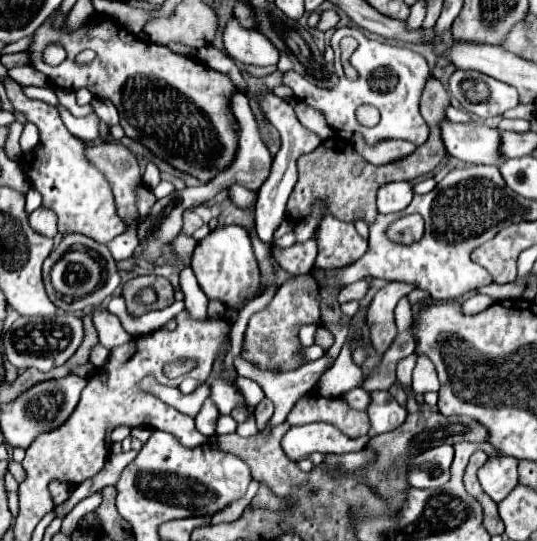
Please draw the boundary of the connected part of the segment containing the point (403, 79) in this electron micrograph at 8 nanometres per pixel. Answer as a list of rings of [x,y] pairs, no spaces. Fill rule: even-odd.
[[[337,28],[331,38],[331,46],[335,50],[335,72],[339,76],[339,84],[333,90],[321,90],[317,86],[313,86],[311,82],[305,82],[305,78],[299,76],[297,72],[287,72],[283,76],[283,84],[293,90],[295,98],[317,108],[317,110],[323,110],[327,124],[331,128],[361,132],[369,144],[383,140],[383,138],[401,138],[401,140],[409,140],[417,146],[423,144],[429,136],[429,128],[419,112],[419,100],[421,100],[421,92],[423,92],[427,80],[431,78],[427,60],[407,48],[397,48],[397,46],[389,46],[379,40],[371,40],[371,38],[363,36],[363,32],[359,28]],[[345,36],[353,36],[359,42],[357,50],[353,52],[353,68],[359,72],[359,80],[355,80],[355,82],[351,82],[343,76],[343,68],[339,62],[339,40]],[[385,70],[387,70],[389,78],[395,78],[395,86],[387,92],[385,92]],[[363,104],[371,104],[381,112],[381,120],[377,126],[367,128],[357,120],[355,112]]]

